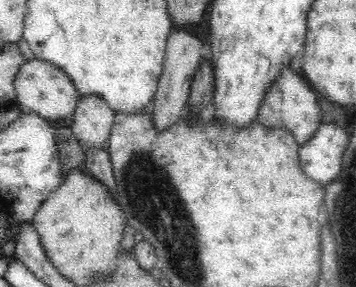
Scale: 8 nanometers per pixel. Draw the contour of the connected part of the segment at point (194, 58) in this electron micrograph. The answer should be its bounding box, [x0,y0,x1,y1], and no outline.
[150,31,202,131]

